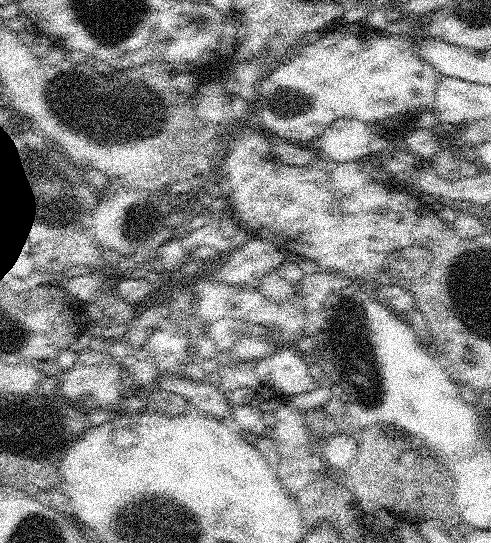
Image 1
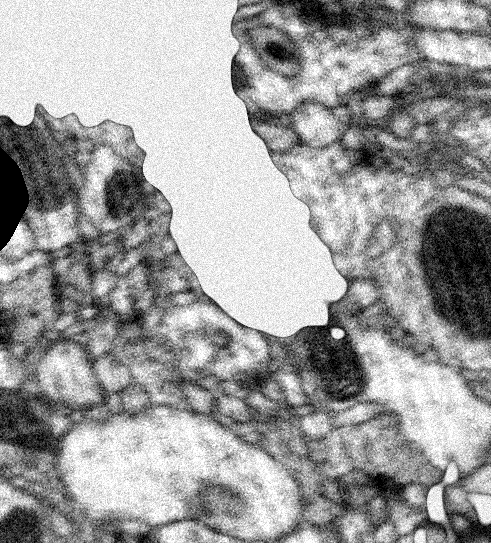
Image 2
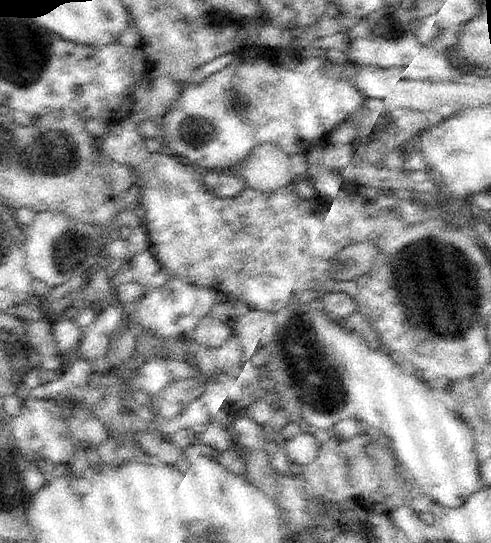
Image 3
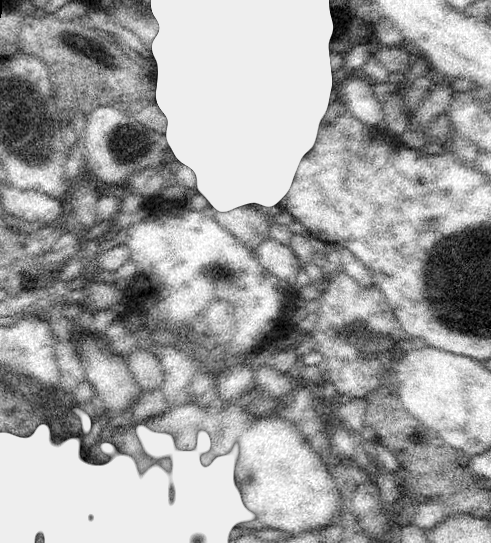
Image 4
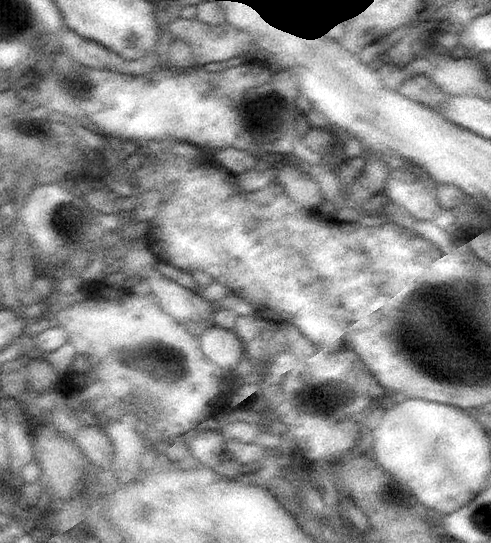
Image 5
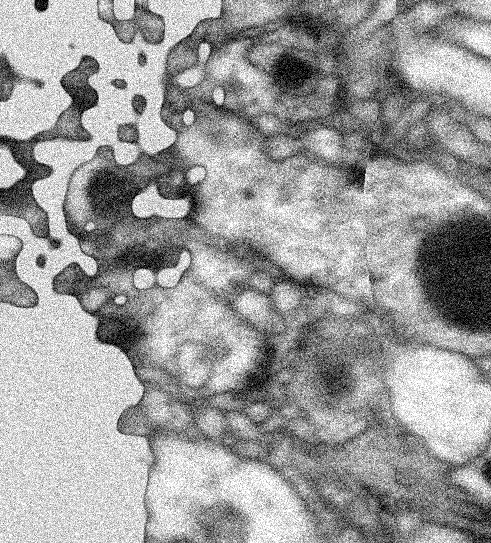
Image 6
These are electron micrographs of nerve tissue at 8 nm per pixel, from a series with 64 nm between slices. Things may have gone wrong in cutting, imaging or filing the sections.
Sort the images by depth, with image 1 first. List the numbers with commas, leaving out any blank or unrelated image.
1, 3, 2, 6, 4, 5

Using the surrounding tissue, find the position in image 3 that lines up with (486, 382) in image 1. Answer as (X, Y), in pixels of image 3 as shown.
(441, 370)

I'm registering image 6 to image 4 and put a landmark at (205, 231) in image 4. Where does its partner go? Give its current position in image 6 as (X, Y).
(184, 284)

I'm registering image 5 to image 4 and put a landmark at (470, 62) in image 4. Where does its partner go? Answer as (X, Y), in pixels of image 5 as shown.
(404, 143)

